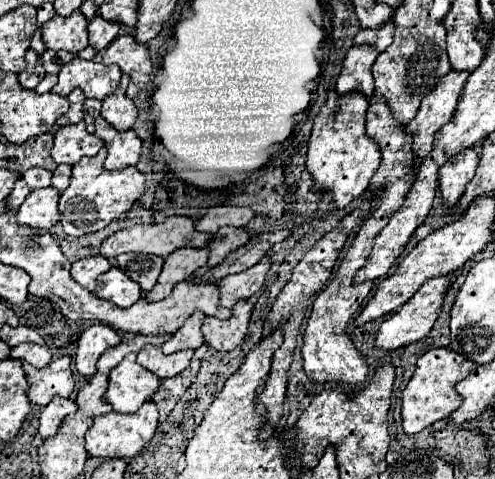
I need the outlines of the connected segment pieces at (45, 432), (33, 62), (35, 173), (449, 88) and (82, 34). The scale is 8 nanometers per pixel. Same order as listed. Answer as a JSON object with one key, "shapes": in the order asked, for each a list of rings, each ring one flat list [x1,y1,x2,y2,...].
{"shapes":[[[54,398,54,402,50,402,42,414,40,414,40,426,38,426,38,434,42,436,42,440,54,436,62,424,62,420,72,414,76,410,76,404,72,400,66,398]],[[28,50,28,52,26,52,26,70,18,74,18,82,20,82,24,88,34,88,42,78,44,78,42,58,40,58,34,50]],[[30,168,22,174,22,178,26,180,26,184,36,190,36,188,48,188,50,186,50,172,44,168]],[[452,70,446,76,442,76,436,88,428,96,424,96,416,118,408,122,406,128,408,134,412,134,414,138,414,156,418,164,432,150,434,134,452,118,458,98,462,94,462,86,468,80,468,76,468,70]],[[76,10,70,16,54,16,42,26,42,40,50,50,68,50,78,54,88,46,88,20]]]}

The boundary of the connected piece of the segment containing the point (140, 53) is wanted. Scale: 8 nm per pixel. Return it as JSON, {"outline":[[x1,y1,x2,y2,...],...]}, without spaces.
{"outline":[[130,34,118,36,104,52,102,52,102,64,118,64,122,74,130,76,130,84,126,90,128,98,134,98,150,80,152,74,152,62,148,48,144,44,138,44]]}

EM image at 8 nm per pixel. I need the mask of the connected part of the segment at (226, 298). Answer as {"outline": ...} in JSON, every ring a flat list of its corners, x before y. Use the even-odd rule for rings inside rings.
{"outline":[[266,256,252,270,244,270,240,274,234,274,234,276,230,274,228,278,222,278,218,284,222,306,232,308,238,300,248,300,250,296,254,296,262,288,270,266,272,266,272,260,270,256]]}

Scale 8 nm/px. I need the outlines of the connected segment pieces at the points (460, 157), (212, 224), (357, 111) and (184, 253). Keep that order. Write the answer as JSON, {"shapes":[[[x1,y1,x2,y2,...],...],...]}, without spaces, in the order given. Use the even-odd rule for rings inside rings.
{"shapes":[[[462,150,460,154,452,156,442,168,440,168,440,194,444,198,444,206,452,208,460,196,464,194,466,184,476,172,478,166,478,154,474,150]],[[214,206,208,214,196,222,196,230,206,234,216,234,222,226,246,226,254,218,252,208,240,206]],[[332,88,328,92,326,104,314,118,314,128,306,154,306,168,312,174,316,188,332,192,334,204,338,208,348,206,352,200,356,200,368,188,372,174,380,166,380,148,366,134,366,108,368,100,364,94,354,92,340,96]],[[180,248,172,252,168,258,164,258,164,268,156,286,150,292,144,292,144,300,158,302,166,298,178,282,190,278,198,268,206,266,206,260,208,248]]]}

